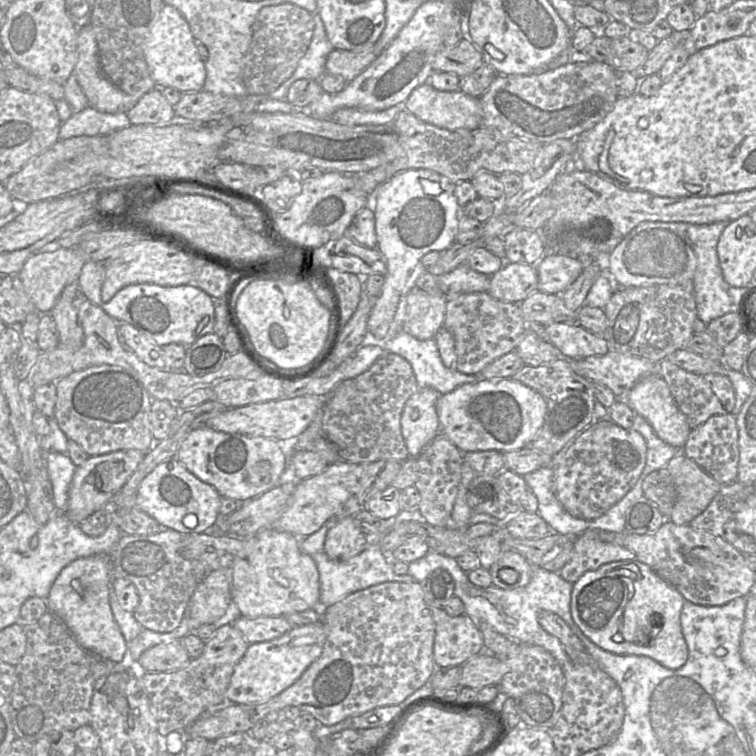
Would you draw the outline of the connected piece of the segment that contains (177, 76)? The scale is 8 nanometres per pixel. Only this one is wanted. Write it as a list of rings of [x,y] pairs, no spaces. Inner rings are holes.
[[[164,5],[144,42],[144,57],[156,87],[172,87],[181,93],[203,90],[205,62],[197,52],[196,39],[184,16],[173,6]]]

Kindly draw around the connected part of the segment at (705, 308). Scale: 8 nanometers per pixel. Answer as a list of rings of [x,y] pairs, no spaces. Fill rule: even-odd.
[[[646,221],[631,230],[607,256],[607,272],[601,272],[593,283],[585,299],[585,305],[603,309],[618,288],[649,287],[654,285],[680,285],[692,292],[697,309],[697,317],[708,325],[712,320],[727,313],[736,312],[738,305],[732,303],[728,295],[729,285],[720,268],[717,245],[728,222],[706,225],[686,222]]]

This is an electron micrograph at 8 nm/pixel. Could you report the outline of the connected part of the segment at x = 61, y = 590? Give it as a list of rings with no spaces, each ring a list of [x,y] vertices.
[[[110,554],[78,558],[60,571],[45,600],[48,610],[66,624],[82,648],[103,659],[120,662],[127,650],[127,643],[114,619],[109,603],[112,580],[113,561]]]

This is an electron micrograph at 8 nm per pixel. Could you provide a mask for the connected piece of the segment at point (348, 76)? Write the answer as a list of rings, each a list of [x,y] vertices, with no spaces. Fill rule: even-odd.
[[[374,47],[362,52],[333,49],[327,57],[325,73],[341,76],[346,83],[349,83],[376,58]]]

